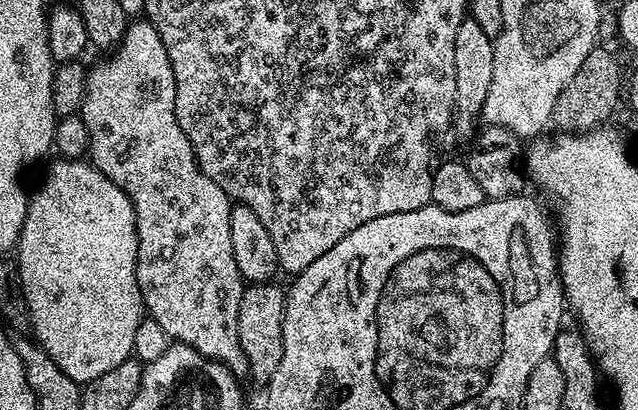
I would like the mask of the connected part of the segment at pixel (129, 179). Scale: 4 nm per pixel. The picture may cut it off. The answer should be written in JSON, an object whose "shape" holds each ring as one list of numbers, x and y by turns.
{"shape":[[148,20,130,21,125,35,121,37,121,43,102,62,97,62,94,66,88,67,85,75,85,95,81,101,79,111,81,119,87,124,89,129,89,152,88,161,98,170,107,176,131,200,133,211,135,212,135,224,137,225,137,283,144,309,151,317,157,321,157,326,165,334,170,334,173,342,182,342,188,346,194,346,204,358,213,358,217,362,222,362,228,370,235,376,241,376,249,369,247,356,243,356,243,348,239,344,239,300,243,296,246,283,241,277,239,268,235,268,235,252,231,252,231,212,233,206,229,195,211,180,199,168,197,157,193,155,193,145,187,140,183,128,179,128,179,120,175,116,175,72,171,68,171,60,167,56,167,48,163,48,163,40,159,32]]}

